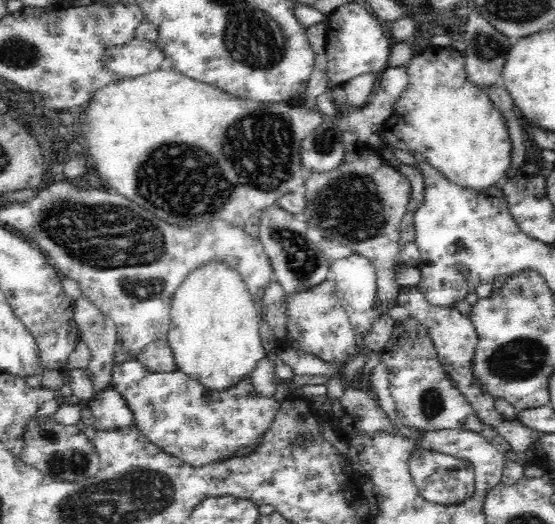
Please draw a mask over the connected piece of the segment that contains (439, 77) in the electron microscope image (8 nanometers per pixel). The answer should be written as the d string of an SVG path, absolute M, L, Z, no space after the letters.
M397 42L392 44L388 65L404 67L407 70L408 84L395 101L393 115L377 128L382 141L394 149L409 153L415 150L415 153L425 157L437 170L457 184L477 190L498 186L512 167L513 140L509 136L509 124L503 112L491 102L485 88L469 80L469 74L465 70L464 52L451 46L437 47L429 44L418 54L413 54L407 43Z

